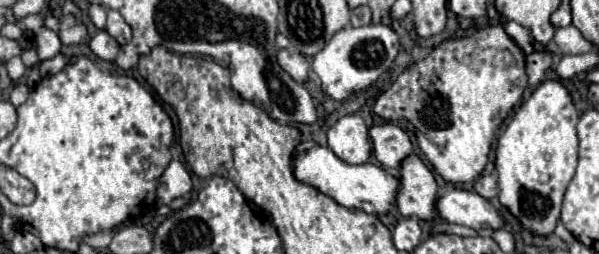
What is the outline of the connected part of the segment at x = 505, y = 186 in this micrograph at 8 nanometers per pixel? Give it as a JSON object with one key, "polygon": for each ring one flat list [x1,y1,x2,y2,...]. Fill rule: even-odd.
{"polygon":[[546,79,520,105,506,131,498,137,496,171,500,203,532,233,550,235,560,219,562,197,578,163,576,123,578,111,568,89,560,79]]}

